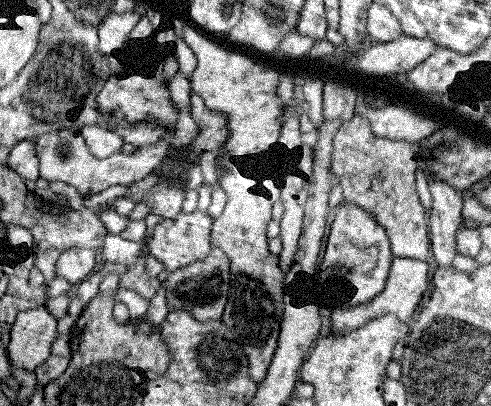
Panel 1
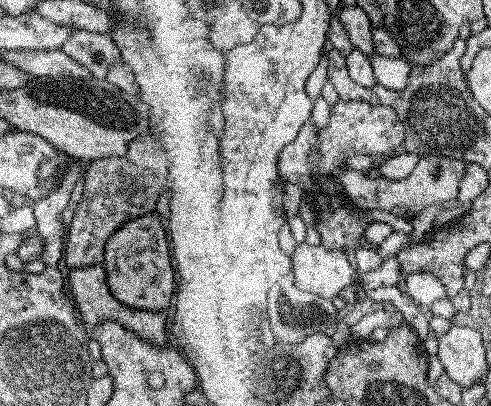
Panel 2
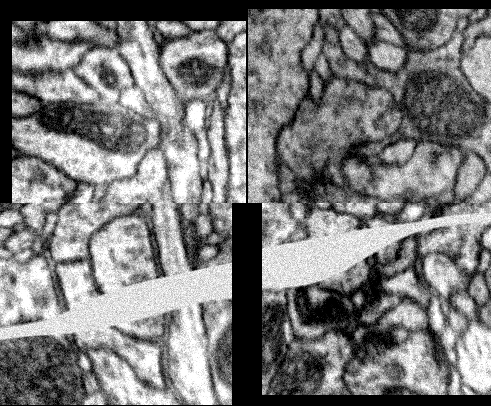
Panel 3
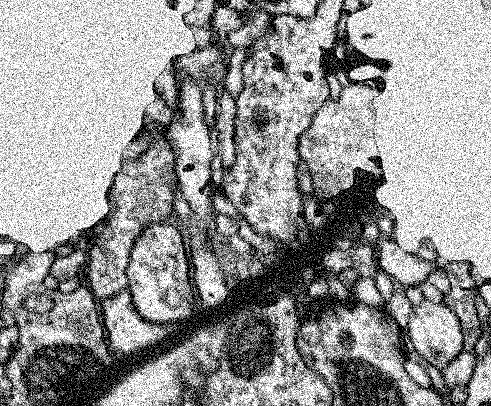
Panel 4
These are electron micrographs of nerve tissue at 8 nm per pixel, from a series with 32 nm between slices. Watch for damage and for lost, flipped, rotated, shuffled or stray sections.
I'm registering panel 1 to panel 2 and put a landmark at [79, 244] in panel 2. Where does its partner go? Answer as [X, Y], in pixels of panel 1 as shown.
[415, 236]

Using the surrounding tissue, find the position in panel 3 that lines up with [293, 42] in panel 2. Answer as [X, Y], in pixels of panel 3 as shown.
[286, 15]

